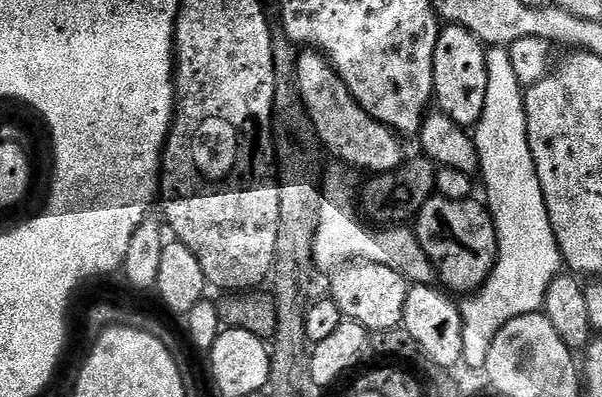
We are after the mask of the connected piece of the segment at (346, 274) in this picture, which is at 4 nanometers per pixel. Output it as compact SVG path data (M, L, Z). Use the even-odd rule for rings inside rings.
M354 261L334 270L328 294L339 305L342 316L348 322L359 323L369 332L396 331L403 324L403 309L407 305L410 282L395 269L382 263Z

